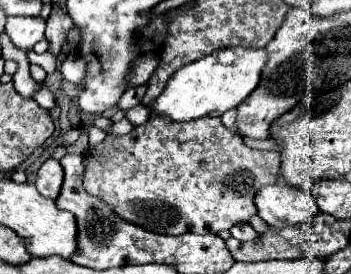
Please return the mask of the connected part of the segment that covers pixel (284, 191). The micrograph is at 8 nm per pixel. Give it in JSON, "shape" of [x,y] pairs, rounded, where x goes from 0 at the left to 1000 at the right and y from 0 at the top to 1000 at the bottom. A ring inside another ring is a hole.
{"shape":[[[821,672],[752,679],[752,693],[729,708],[729,759],[735,788],[781,832],[889,810],[912,774],[900,730],[877,701],[826,686]]]}

